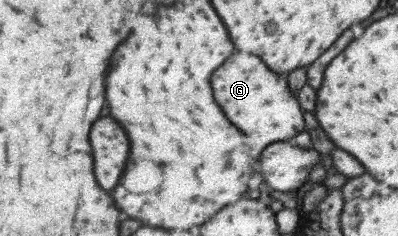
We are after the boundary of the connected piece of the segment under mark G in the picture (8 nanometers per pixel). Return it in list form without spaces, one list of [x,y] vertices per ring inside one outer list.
[[[229,55],[219,69],[211,73],[211,91],[215,103],[223,107],[223,115],[227,115],[227,119],[235,123],[239,131],[245,131],[243,137],[253,145],[255,151],[261,151],[271,142],[288,141],[289,137],[303,131],[301,109],[289,93],[285,79],[271,73],[255,55]]]

